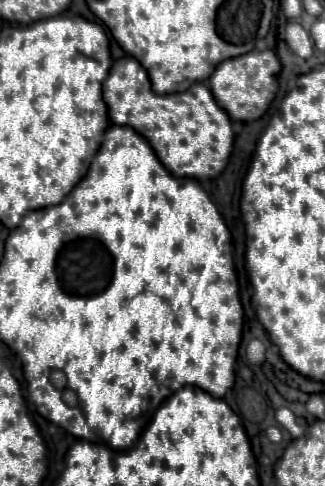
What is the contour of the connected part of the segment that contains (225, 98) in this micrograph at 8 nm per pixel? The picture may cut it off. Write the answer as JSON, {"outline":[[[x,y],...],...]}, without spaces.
{"outline":[[[262,50],[262,52],[248,52],[236,58],[224,60],[220,66],[216,66],[214,74],[210,76],[210,90],[218,104],[230,114],[232,120],[256,120],[260,118],[276,90],[278,90],[278,74],[282,70],[282,64],[274,50]]]}

